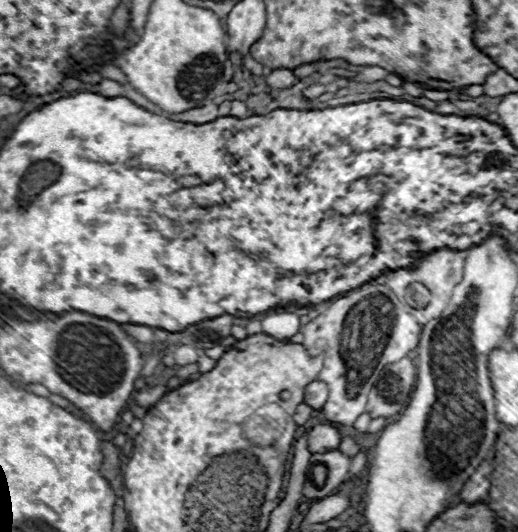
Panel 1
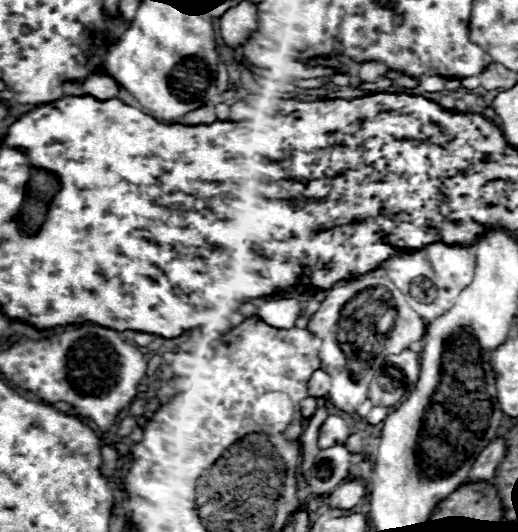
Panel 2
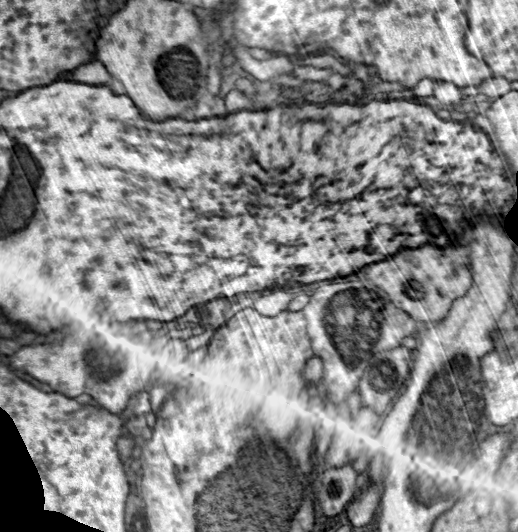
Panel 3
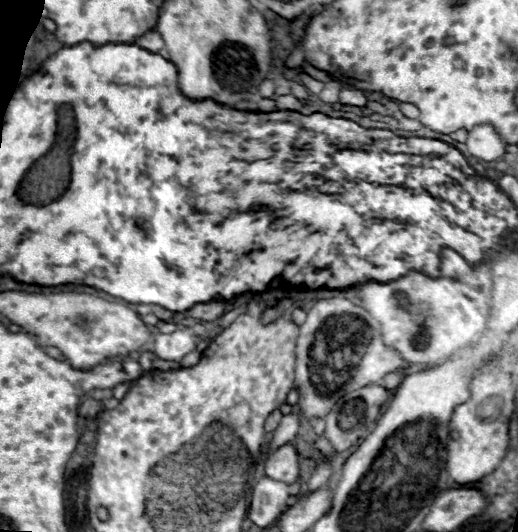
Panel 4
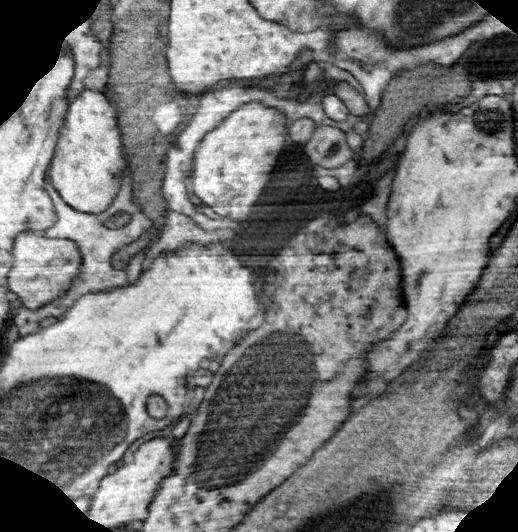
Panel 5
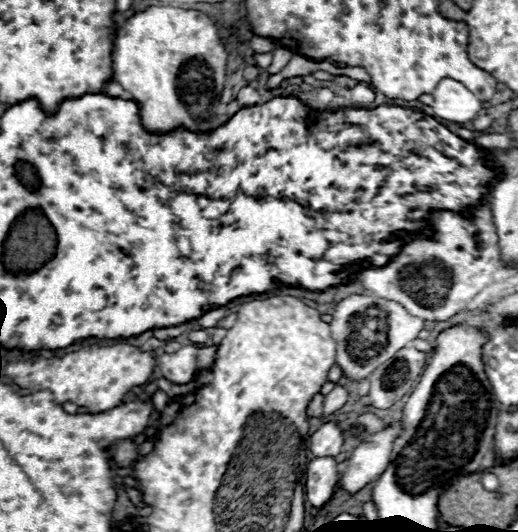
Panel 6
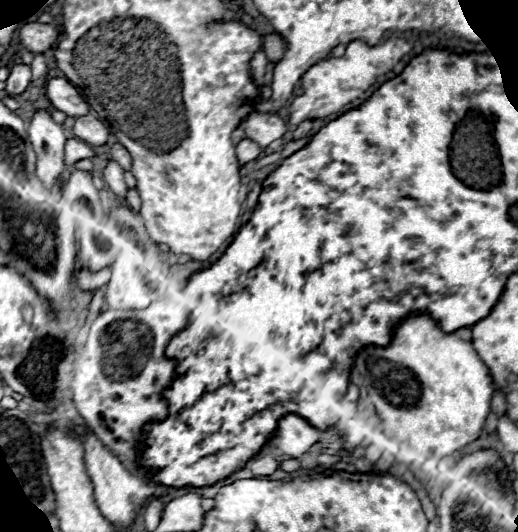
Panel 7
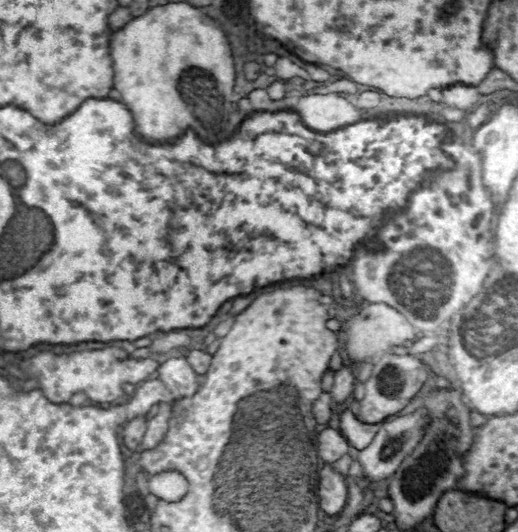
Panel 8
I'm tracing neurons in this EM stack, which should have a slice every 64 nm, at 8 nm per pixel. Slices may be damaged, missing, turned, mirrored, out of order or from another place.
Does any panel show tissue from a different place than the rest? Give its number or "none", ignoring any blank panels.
5

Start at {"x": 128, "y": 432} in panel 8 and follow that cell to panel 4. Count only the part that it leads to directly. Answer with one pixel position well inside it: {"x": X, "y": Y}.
{"x": 91, "y": 407}

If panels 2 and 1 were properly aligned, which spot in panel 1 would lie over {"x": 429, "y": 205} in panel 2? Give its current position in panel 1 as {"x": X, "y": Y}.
{"x": 426, "y": 208}

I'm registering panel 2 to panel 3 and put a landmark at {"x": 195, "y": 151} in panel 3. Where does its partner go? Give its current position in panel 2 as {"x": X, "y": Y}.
{"x": 198, "y": 155}

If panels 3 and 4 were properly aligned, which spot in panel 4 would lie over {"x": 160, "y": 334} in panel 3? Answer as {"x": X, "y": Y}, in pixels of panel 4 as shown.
{"x": 164, "y": 323}

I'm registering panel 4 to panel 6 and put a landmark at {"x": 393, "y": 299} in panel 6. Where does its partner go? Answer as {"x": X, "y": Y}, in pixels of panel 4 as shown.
{"x": 375, "y": 321}

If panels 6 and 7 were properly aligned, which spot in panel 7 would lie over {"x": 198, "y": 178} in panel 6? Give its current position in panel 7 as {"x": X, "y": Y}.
{"x": 347, "y": 311}

